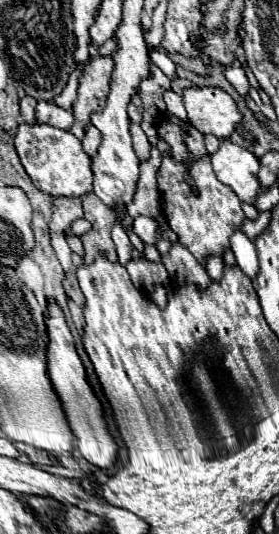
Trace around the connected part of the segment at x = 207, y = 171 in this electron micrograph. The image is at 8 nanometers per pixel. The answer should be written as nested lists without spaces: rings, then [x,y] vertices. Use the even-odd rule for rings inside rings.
[[[163,119],[157,125],[157,133],[171,145],[173,149],[173,159],[163,159],[159,171],[157,171],[157,181],[159,181],[159,193],[161,193],[161,209],[167,217],[169,227],[173,229],[173,233],[177,233],[179,243],[183,247],[187,247],[193,257],[197,259],[199,265],[205,267],[205,261],[209,255],[223,255],[225,249],[229,249],[229,239],[233,235],[233,231],[243,223],[245,215],[241,211],[241,201],[235,199],[235,193],[217,181],[211,163],[209,163],[209,155],[201,157],[199,161],[195,161],[189,167],[191,177],[195,179],[197,185],[197,195],[191,195],[187,183],[183,183],[183,165],[179,165],[181,159],[187,157],[187,149],[183,145],[183,137],[181,137],[181,129],[173,123],[169,123],[167,119]]]

